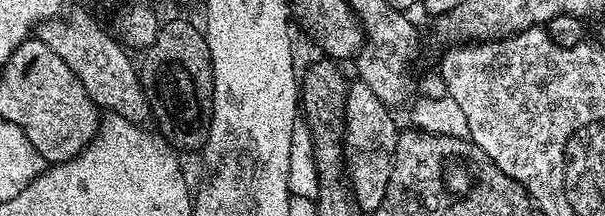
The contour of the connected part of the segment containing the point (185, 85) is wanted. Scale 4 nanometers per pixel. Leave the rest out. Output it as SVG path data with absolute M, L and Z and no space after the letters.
M189 21L164 22L157 30L155 43L144 53L139 76L152 120L157 120L156 128L174 150L200 150L209 134L209 115L213 111L213 64L204 32Z

